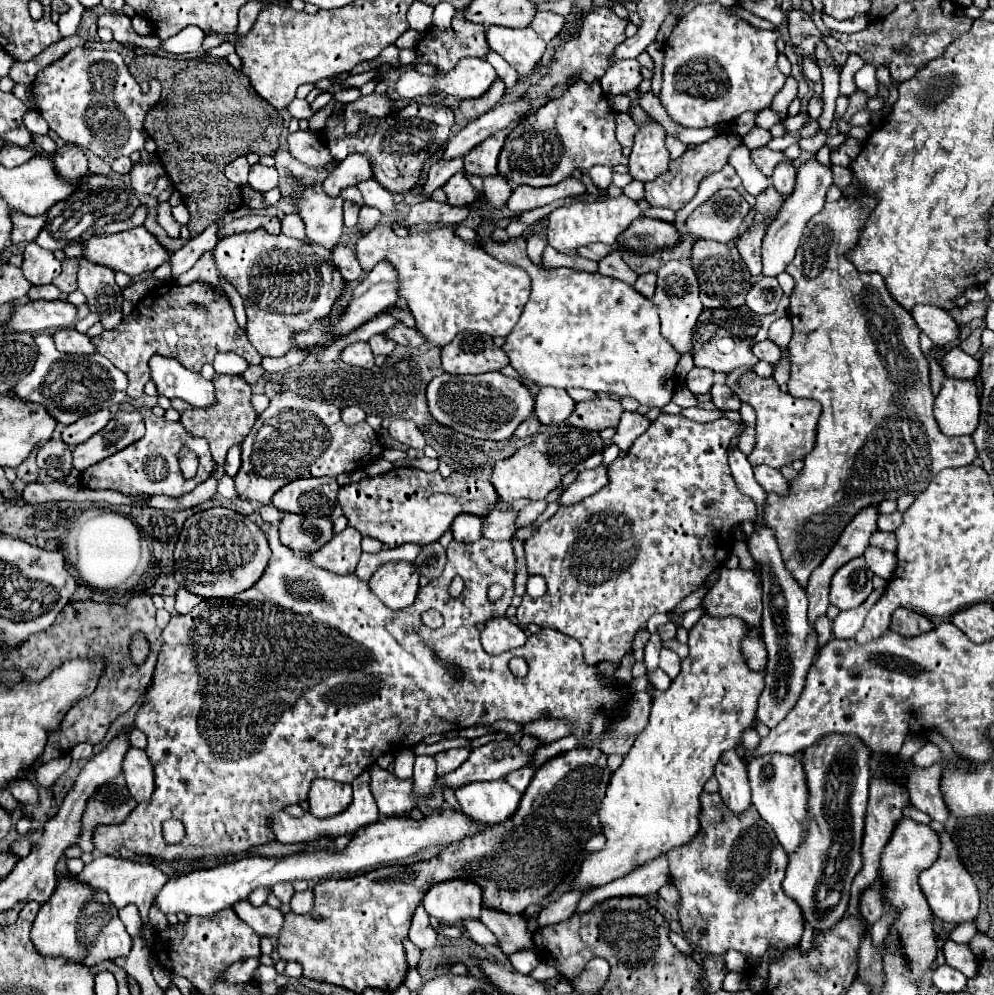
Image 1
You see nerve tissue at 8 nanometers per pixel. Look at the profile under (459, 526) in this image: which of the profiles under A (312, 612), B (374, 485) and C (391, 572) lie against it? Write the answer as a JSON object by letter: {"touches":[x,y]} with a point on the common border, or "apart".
{"A":{"touches":[465,542]},"B":{"touches":[464,512]},"C":"apart"}

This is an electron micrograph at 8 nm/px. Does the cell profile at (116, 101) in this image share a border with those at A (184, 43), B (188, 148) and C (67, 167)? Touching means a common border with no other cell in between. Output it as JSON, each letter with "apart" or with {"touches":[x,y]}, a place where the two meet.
{"A":"apart","B":{"touches":[144,117]},"C":{"touches":[75,144]}}

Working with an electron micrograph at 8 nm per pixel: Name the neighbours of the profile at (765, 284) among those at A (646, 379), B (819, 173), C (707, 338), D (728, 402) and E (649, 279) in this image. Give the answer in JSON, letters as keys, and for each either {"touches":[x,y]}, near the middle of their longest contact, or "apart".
{"A":"apart","B":{"touches":[768,276]},"C":{"touches":[754,311]},"D":"apart","E":"apart"}

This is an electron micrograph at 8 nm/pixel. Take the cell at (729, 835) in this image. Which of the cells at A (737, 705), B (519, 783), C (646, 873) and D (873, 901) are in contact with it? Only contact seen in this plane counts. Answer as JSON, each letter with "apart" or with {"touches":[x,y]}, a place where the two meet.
{"A":{"touches":[699,828]},"B":"apart","C":{"touches":[668,867]},"D":"apart"}

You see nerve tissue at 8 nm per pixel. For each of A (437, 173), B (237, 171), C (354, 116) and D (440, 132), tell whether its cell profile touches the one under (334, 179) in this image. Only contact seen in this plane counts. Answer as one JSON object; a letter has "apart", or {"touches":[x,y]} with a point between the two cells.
{"A":"apart","B":"apart","C":"apart","D":{"touches":[361,155]}}

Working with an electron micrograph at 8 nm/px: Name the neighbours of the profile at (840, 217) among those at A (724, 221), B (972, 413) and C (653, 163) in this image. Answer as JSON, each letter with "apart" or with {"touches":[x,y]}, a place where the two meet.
{"A":"apart","B":{"touches":[939,426]},"C":"apart"}

